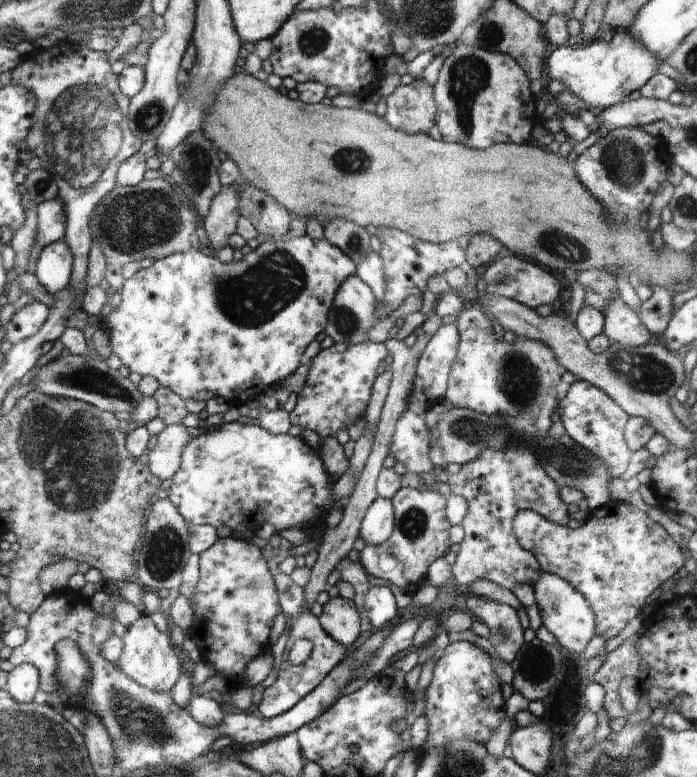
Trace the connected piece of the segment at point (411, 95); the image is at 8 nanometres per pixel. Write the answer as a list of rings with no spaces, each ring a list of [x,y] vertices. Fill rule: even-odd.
[[[417,77],[414,84],[398,86],[386,99],[386,115],[383,116],[393,129],[404,131],[406,134],[426,133],[435,124],[437,104],[433,95],[433,84],[422,77]]]

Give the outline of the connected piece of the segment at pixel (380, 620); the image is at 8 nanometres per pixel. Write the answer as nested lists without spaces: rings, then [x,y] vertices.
[[[370,587],[364,597],[364,608],[375,629],[388,624],[396,614],[396,599],[389,587]]]

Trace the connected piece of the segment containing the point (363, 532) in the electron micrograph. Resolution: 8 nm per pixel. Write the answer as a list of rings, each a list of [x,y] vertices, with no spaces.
[[[376,497],[376,500],[366,509],[359,534],[366,544],[381,545],[393,533],[394,519],[391,499]]]

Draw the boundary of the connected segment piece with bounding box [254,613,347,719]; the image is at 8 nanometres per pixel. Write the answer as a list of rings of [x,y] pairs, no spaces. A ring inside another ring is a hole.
[[[311,613],[300,614],[291,626],[289,634],[289,640],[283,652],[283,663],[278,667],[277,679],[272,686],[265,688],[260,704],[255,706],[254,711],[267,719],[277,717],[290,710],[297,702],[302,700],[302,697],[310,694],[328,676],[328,673],[344,660],[344,654],[347,652],[347,647],[330,638],[324,632],[319,618],[314,617]],[[302,638],[312,640],[312,644],[314,644],[312,655],[304,664],[291,664],[288,660],[290,649],[294,646],[294,642],[298,642]]]

